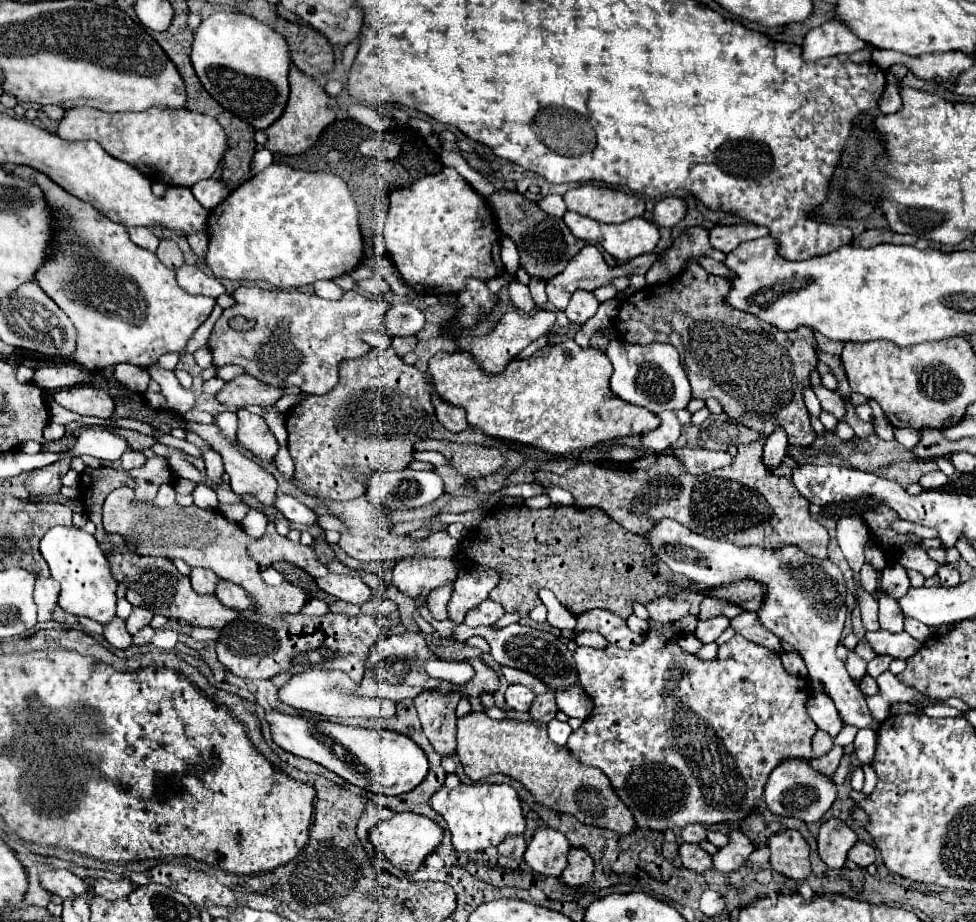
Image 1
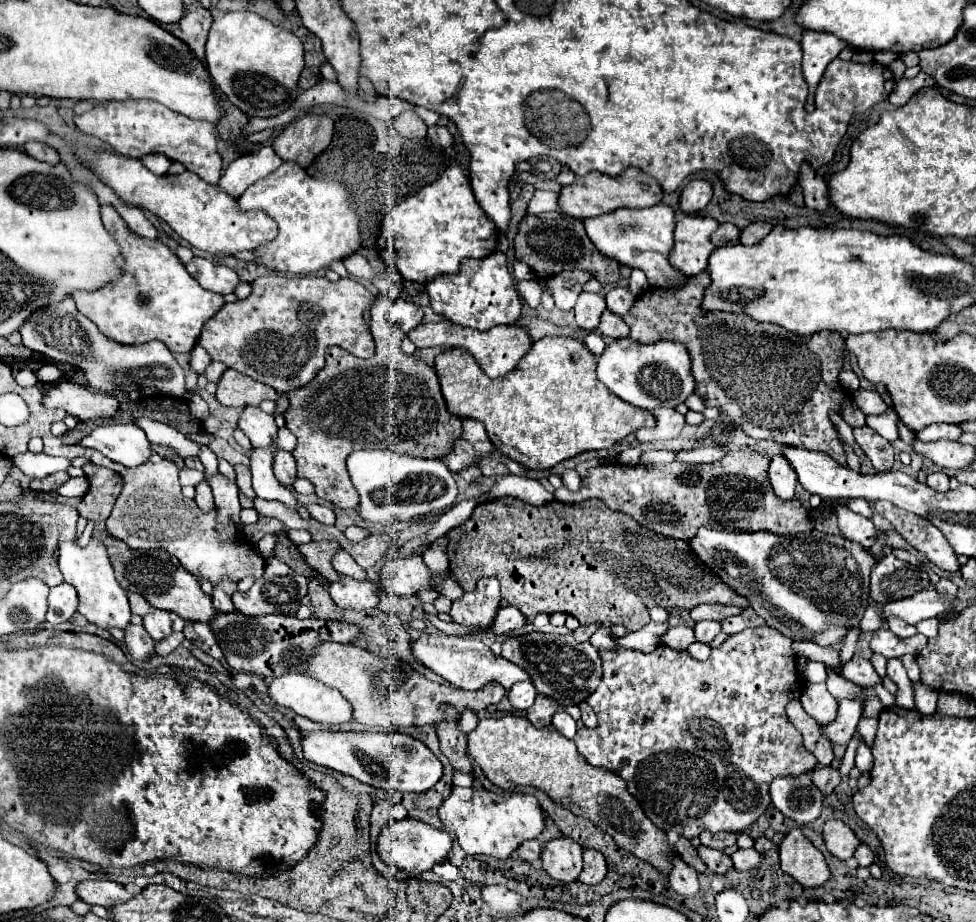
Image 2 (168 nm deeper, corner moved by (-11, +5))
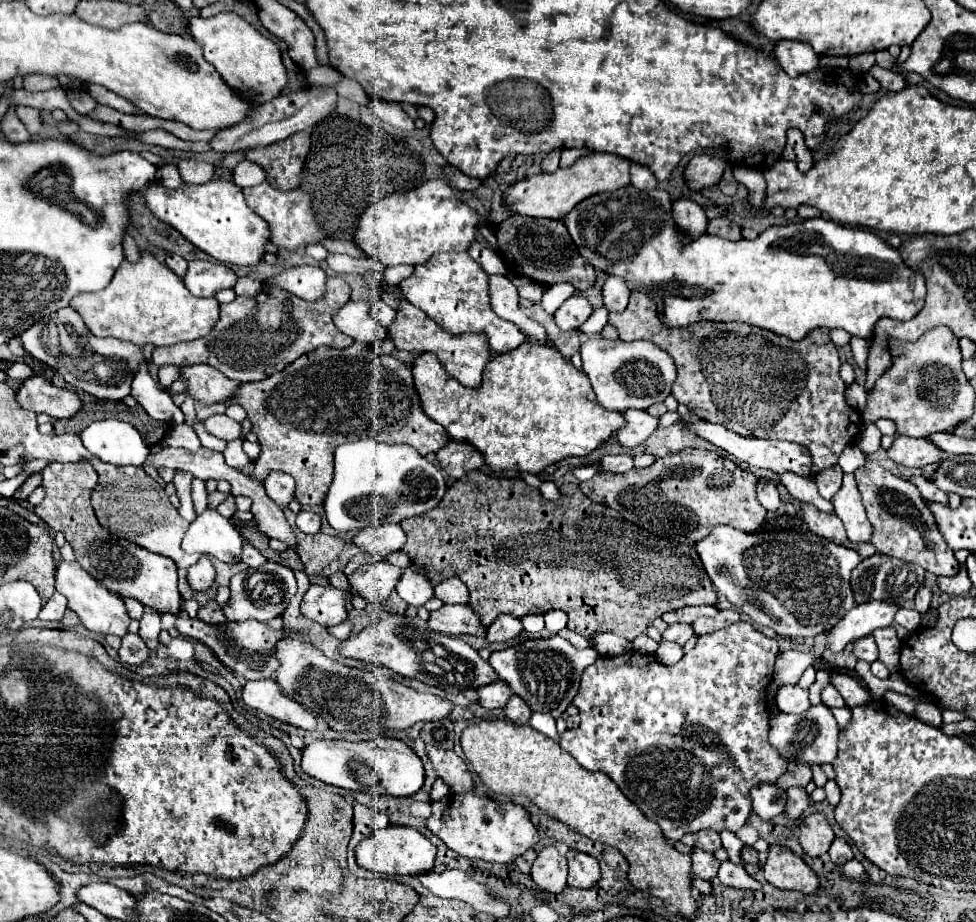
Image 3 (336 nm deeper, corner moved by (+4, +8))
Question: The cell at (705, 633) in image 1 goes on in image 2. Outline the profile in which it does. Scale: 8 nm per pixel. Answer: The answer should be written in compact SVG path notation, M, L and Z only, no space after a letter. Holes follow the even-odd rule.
M705 620L705 622L697 622L697 624L693 626L693 632L695 632L695 638L697 638L699 642L709 644L709 642L721 632L721 628L719 628L719 622L709 622L709 620Z

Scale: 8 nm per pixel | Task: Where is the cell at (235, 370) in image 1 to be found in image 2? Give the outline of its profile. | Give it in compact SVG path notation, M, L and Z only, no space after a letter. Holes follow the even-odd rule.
M211 362L211 364L205 368L205 372L203 372L203 374L207 376L207 380L209 380L209 382L217 382L225 370L227 370L227 366L225 366L225 364Z

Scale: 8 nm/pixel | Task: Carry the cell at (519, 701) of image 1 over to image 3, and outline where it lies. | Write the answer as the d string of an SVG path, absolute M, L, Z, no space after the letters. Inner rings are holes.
M494 681L490 685L484 685L478 689L478 703L486 709L502 709L508 699L512 697L512 691L508 689L508 685L504 685L504 681Z

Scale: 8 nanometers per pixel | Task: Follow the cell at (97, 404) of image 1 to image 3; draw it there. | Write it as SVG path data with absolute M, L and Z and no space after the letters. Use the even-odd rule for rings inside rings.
M42 375L30 377L22 383L16 401L34 413L46 413L52 419L68 419L82 407L82 399L64 387L56 387Z

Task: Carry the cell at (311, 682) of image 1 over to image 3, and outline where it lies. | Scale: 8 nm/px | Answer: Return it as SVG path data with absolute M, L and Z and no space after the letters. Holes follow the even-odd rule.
M276 679L248 681L242 689L242 699L248 707L262 711L278 721L284 721L308 731L314 731L318 727L318 717L312 711L300 707L298 701L288 699L288 695L280 689Z

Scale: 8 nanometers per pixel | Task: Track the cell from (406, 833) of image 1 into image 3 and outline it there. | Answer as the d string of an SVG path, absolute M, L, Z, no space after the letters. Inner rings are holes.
M388 825L386 829L374 831L356 847L356 861L360 867L370 869L374 873L418 875L418 873L432 871L436 853L438 853L436 845L432 845L432 841L426 839L418 829L408 829L402 825Z

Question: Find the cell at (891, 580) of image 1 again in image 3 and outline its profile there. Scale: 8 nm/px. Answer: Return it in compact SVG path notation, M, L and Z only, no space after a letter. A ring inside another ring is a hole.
M878 553L878 555L866 557L858 563L858 567L852 571L850 585L854 591L856 603L864 603L868 599L878 599L878 601L888 601L888 603L904 603L904 601L914 599L916 591L922 585L922 579L924 579L922 567Z

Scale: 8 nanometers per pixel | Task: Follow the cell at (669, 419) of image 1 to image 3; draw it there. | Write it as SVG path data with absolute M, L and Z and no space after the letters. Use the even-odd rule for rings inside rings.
M628 409L624 413L624 417L626 417L628 425L616 431L616 439L620 441L620 445L624 445L628 449L644 443L656 431L656 427L660 423L658 417L654 417L646 411L640 411L640 409Z

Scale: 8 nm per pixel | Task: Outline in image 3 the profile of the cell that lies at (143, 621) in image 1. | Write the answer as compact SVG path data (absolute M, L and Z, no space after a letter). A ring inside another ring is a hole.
M144 613L144 617L140 619L138 635L148 645L150 651L154 651L158 645L158 633L160 633L160 615L158 613Z

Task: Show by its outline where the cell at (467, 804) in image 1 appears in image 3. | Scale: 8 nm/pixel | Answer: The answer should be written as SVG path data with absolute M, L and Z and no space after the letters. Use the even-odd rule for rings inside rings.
M474 793L450 795L434 801L428 829L458 855L468 859L484 859L490 863L512 863L538 841L538 829L532 825L530 815L522 805L512 801L498 803L490 797L478 797Z

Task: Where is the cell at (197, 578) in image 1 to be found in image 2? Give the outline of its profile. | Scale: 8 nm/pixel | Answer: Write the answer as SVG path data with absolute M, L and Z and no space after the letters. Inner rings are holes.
M223 580L223 584L217 584L215 586L215 592L213 592L213 608L217 612L235 612L233 608L233 602L231 602L231 596L233 592L237 590L237 584L235 582L229 582L229 580Z

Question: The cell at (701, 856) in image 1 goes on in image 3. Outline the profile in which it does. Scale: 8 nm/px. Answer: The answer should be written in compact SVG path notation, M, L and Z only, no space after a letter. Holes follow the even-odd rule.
M692 849L690 857L692 857L692 873L696 877L710 881L718 873L720 861L712 853L702 851L702 849Z

